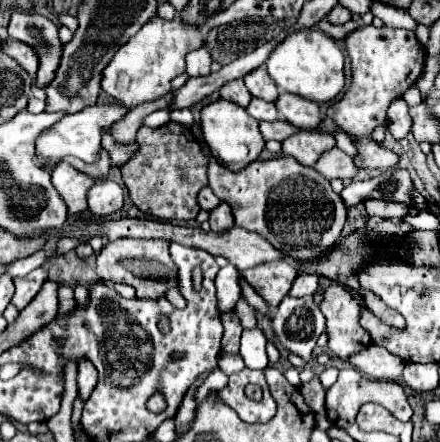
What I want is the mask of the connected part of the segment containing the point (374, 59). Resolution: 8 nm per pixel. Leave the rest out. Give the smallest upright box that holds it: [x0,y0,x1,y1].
[328,26,424,170]

